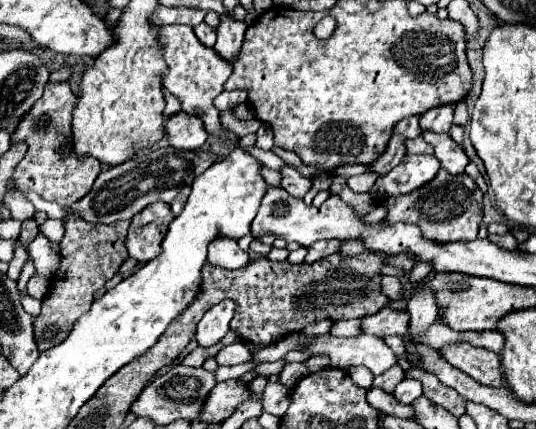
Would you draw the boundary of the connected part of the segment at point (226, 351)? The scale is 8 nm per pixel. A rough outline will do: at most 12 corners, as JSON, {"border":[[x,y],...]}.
{"border":[[240,342],[224,346],[216,354],[220,366],[244,364],[250,350]]}

